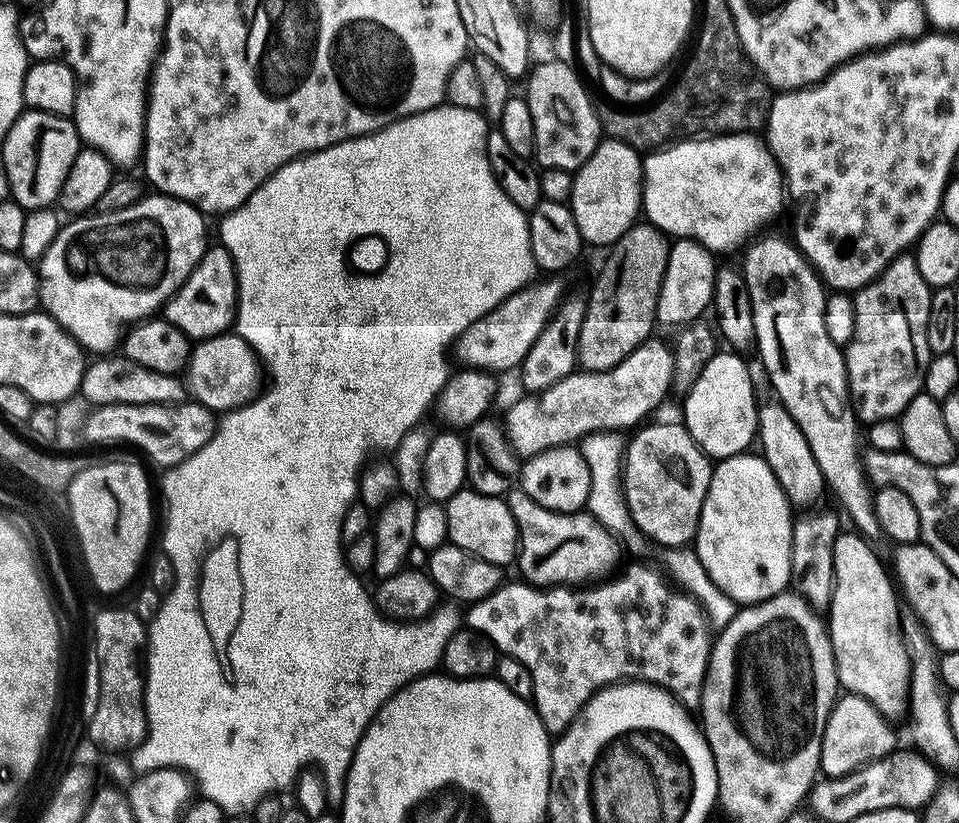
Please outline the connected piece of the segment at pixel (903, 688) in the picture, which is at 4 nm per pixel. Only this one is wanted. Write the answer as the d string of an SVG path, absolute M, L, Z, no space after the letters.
M852 530L837 536L834 542L834 583L830 589L832 613L826 616L826 627L832 642L831 659L834 661L834 675L845 693L866 698L884 716L895 718L909 711L914 664L908 661L908 648L900 633L901 601L893 577L867 543L871 544L863 535Z

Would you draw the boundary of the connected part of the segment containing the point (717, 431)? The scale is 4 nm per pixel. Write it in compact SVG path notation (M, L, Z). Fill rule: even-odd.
M732 350L717 351L706 362L702 374L683 399L684 427L696 445L717 461L747 453L758 436L758 399L744 359L743 355Z

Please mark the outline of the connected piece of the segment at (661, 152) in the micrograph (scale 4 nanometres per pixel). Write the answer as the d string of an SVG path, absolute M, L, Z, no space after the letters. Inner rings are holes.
M733 134L682 140L647 153L642 160L642 212L647 223L669 237L696 240L713 254L728 252L739 244L747 245L759 228L766 227L779 214L786 201L782 169L767 143L758 137Z

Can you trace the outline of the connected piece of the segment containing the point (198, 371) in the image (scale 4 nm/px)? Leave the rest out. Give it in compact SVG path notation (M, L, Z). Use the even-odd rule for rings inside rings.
M235 334L210 336L199 341L193 347L186 369L186 388L191 399L216 414L227 414L255 400L265 380L260 357L241 336Z

